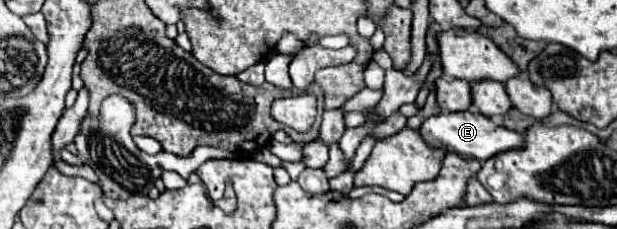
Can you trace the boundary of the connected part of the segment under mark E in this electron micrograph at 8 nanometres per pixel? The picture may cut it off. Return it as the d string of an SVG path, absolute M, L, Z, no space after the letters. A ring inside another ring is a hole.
M475 110L449 112L449 114L439 114L439 116L427 118L419 130L421 130L425 142L429 142L429 146L445 146L447 152L475 158L479 162L485 162L485 160L489 160L501 152L507 152L507 150L523 150L525 148L525 140L521 134L517 134L505 126L497 126L491 118L487 118Z

